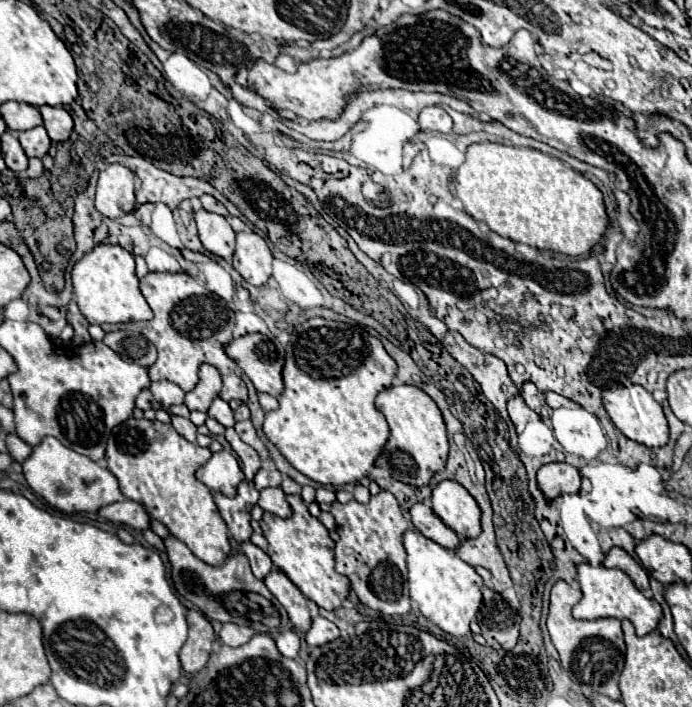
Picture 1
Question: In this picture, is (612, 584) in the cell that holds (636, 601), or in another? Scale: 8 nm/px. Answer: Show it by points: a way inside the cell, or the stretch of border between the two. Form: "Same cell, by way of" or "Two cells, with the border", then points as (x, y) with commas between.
Same cell, by way of (623, 593)

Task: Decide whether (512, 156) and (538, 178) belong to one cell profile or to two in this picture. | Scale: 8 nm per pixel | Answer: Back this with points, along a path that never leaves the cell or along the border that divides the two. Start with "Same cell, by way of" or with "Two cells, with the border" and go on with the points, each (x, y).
Same cell, by way of (527, 167)

